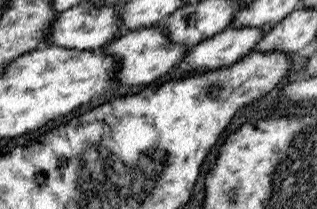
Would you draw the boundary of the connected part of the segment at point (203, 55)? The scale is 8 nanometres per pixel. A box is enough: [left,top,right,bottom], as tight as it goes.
[183,27,267,70]

